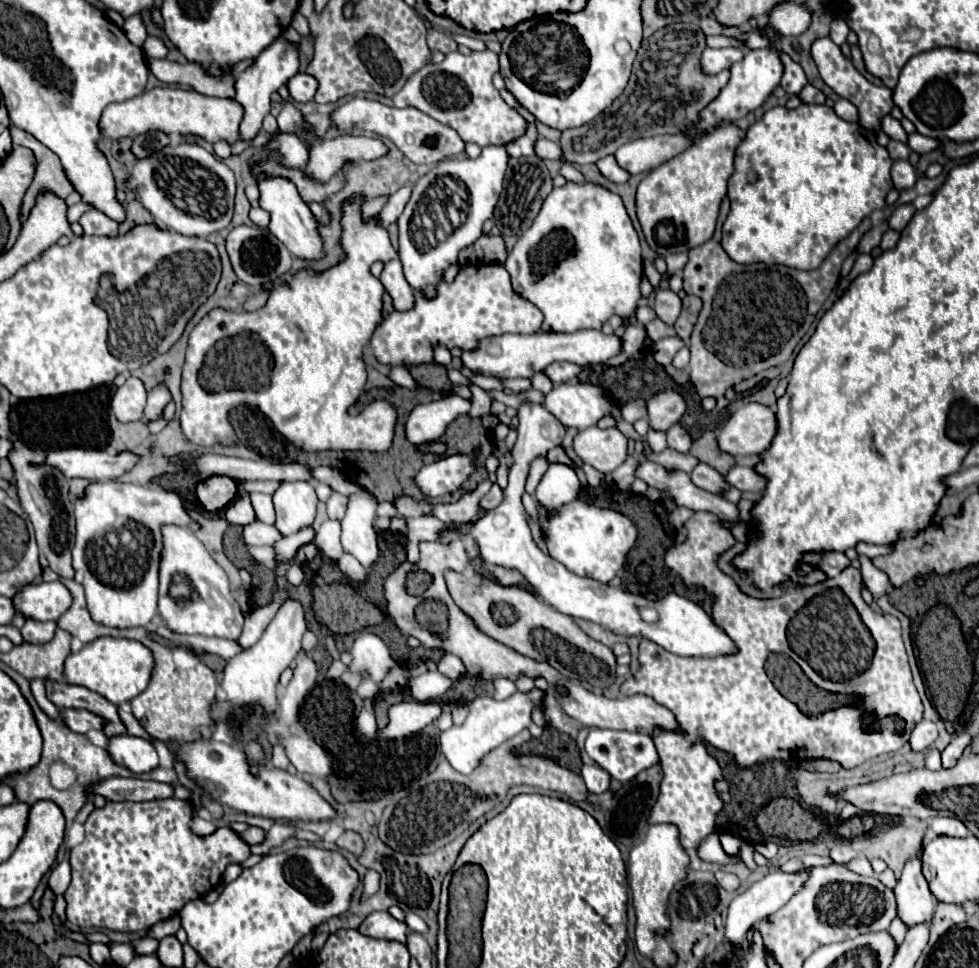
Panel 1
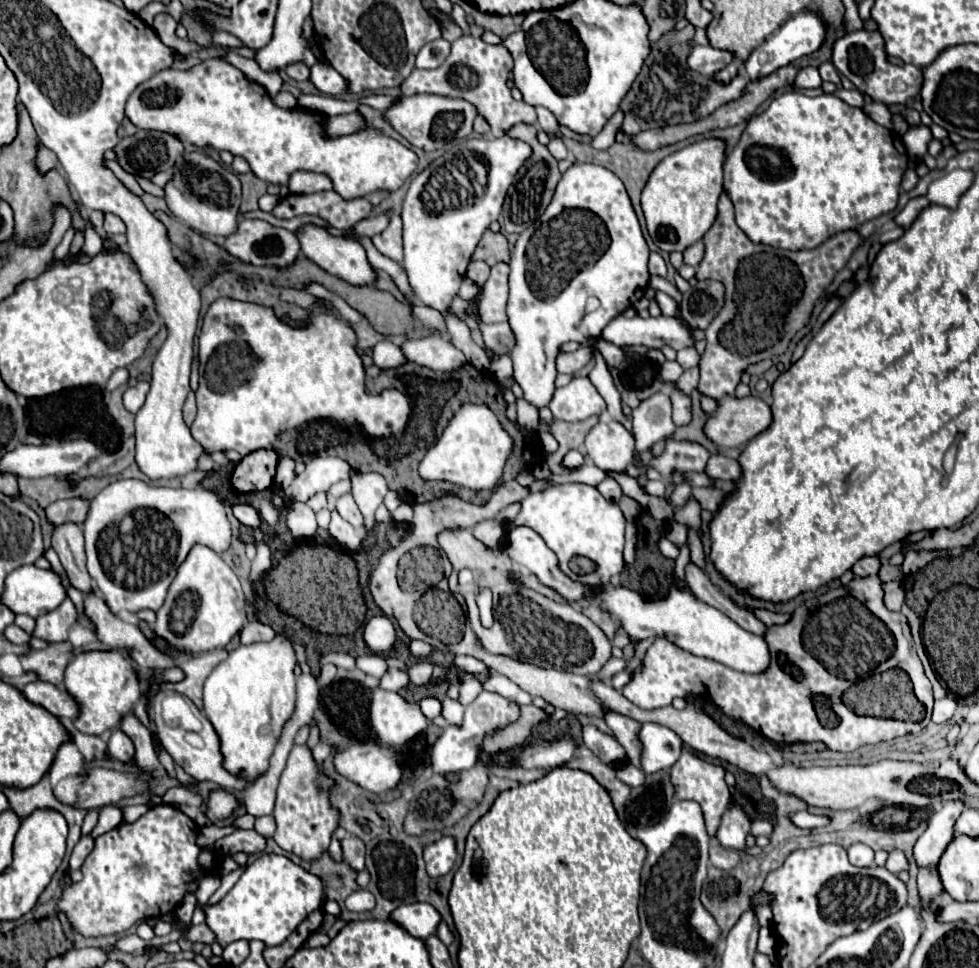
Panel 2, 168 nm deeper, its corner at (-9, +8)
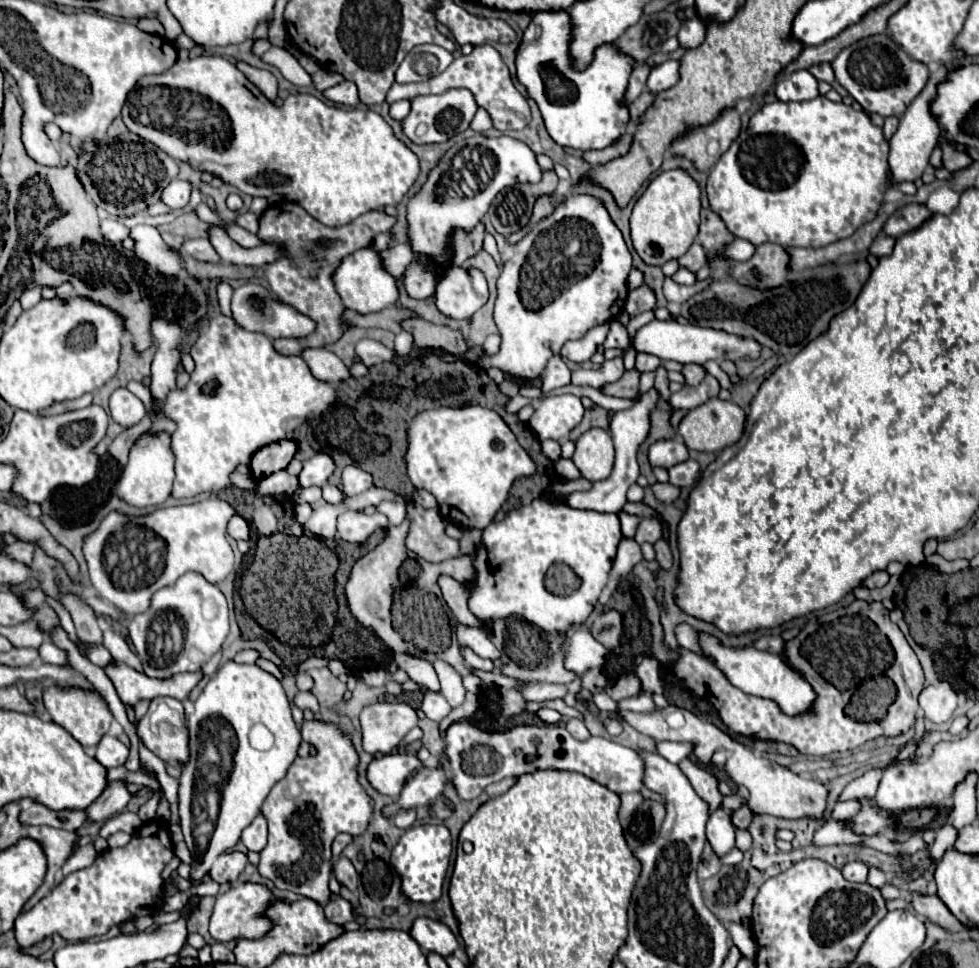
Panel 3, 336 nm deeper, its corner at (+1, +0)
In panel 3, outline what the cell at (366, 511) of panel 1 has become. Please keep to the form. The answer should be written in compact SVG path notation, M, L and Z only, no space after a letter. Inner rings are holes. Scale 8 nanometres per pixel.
M349 466L343 470L343 492L351 498L351 496L357 496L365 490L369 490L373 486L371 482L371 476L367 472L363 472L361 468L357 466Z

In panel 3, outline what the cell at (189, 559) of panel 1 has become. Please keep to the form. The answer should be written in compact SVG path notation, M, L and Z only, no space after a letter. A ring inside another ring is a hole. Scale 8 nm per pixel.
M199 572L183 574L173 586L153 594L147 612L129 622L129 638L151 678L167 678L179 672L197 672L229 634L229 606L217 584L207 582Z

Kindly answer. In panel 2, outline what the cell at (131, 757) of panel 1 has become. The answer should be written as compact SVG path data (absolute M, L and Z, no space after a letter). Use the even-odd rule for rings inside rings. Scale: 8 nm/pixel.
M115 730L107 742L109 746L109 754L115 758L115 760L121 760L121 762L129 762L135 754L135 748L131 744L131 738L123 732L123 730Z

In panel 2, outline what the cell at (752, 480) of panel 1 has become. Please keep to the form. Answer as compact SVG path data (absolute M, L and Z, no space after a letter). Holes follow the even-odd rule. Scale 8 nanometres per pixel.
M711 454L707 460L707 468L705 474L713 480L721 478L721 480L737 480L741 476L741 468L735 460L721 456L721 454Z

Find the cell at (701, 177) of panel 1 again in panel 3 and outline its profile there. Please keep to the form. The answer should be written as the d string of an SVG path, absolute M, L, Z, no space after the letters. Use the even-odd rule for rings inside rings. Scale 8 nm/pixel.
M673 168L653 178L647 190L633 206L631 214L631 240L637 254L653 266L663 266L667 260L683 256L693 244L699 230L701 188L687 170Z

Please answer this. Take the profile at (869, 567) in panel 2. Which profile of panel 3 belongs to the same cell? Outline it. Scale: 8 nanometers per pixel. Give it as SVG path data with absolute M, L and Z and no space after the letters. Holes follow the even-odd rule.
M879 570L879 572L869 574L869 576L861 582L861 586L865 586L865 588L881 588L881 586L887 584L887 580L889 580L889 574L883 572L883 570Z

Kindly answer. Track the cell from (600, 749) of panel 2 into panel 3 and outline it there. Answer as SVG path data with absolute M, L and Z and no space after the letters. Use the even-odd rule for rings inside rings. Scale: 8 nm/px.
M569 718L567 720L567 726L565 726L567 730L569 730L569 734L573 736L573 738L577 738L577 740L589 740L591 738L591 734L589 734L589 730L585 728L585 724L581 722L581 720L577 720L577 718Z

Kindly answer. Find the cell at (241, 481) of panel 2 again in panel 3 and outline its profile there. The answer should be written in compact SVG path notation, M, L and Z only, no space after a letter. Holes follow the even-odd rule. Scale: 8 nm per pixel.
M281 440L277 444L267 444L265 448L261 448L253 454L251 464L249 464L251 476L255 480L261 480L277 470L287 468L295 450L297 450L297 444L293 440Z

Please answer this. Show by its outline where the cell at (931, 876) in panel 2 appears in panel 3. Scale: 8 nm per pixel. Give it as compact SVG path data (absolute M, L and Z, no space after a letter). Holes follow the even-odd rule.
M947 824L941 826L939 830L935 830L935 842L931 844L931 850L929 850L929 856L931 856L931 864L929 864L929 872L935 870L935 864L937 860L943 858L943 854L953 846L953 840L957 836L957 830L955 828L949 828Z

